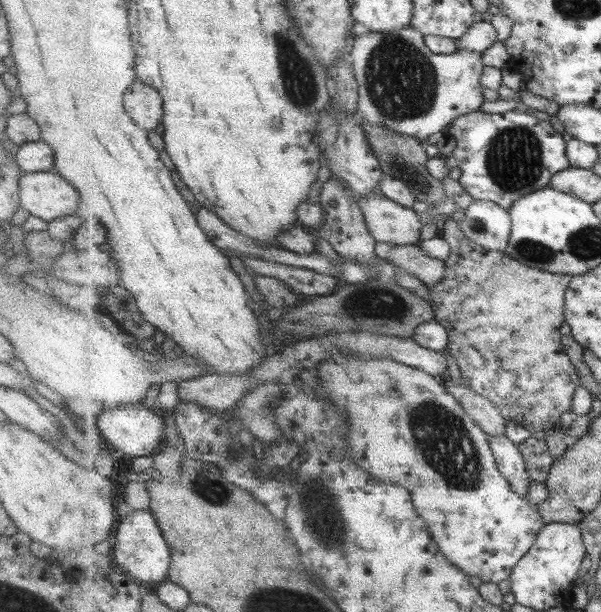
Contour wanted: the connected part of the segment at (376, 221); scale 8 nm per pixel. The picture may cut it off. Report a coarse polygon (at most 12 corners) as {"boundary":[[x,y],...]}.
{"boundary":[[375,192],[359,198],[378,242],[415,245],[418,212]]}

